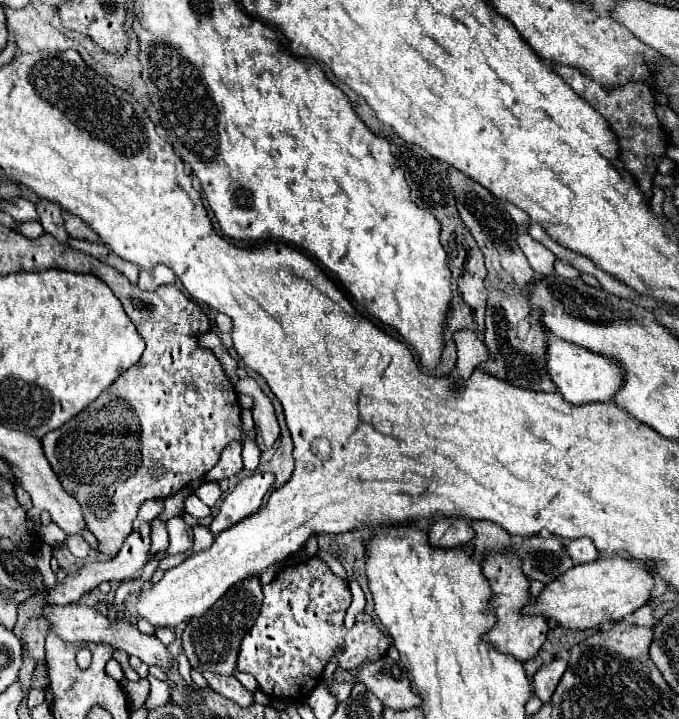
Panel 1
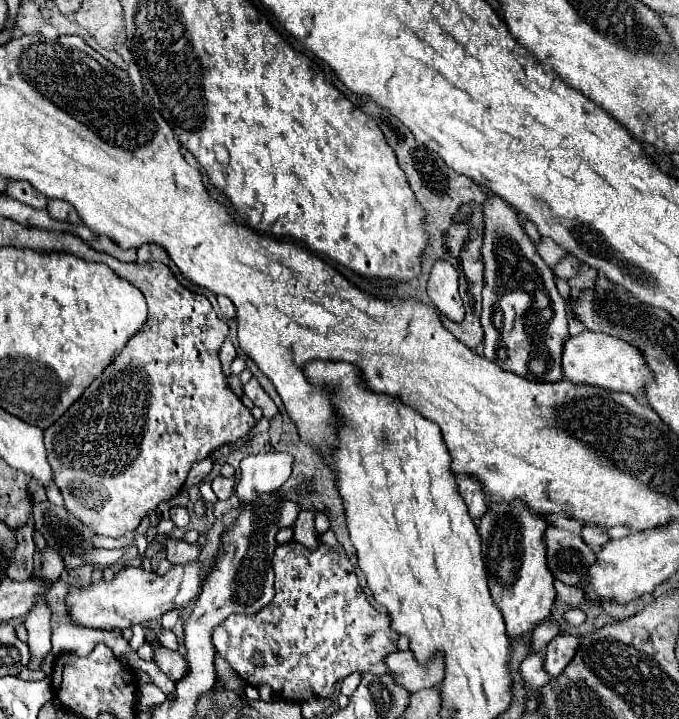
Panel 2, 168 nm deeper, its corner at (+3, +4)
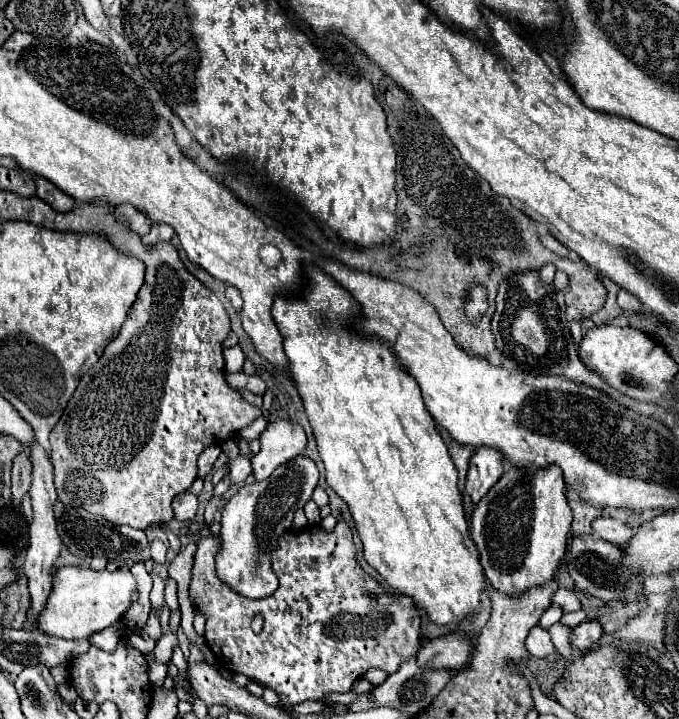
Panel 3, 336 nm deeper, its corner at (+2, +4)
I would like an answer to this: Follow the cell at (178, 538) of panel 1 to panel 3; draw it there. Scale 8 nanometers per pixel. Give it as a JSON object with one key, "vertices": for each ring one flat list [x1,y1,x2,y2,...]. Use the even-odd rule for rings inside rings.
{"vertices":[[183,492,183,494,175,496,173,512,175,512,175,520,177,522,193,520,195,512,197,512,197,496,193,496,191,492]]}

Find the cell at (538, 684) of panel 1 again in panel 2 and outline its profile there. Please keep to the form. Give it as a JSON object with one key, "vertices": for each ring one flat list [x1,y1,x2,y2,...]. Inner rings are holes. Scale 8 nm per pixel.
{"vertices":[[558,634,544,650,544,668,554,678,564,672,564,668,570,664,570,660,576,654,576,648,580,646,580,636,576,634]]}

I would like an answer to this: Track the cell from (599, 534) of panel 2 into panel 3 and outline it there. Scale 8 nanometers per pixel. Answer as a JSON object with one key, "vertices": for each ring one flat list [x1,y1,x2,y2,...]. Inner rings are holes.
{"vertices":[[595,518,591,528,593,528,593,534,597,538,607,540,607,542,617,544,617,546,625,546,627,540,633,536,633,530,617,518]]}

